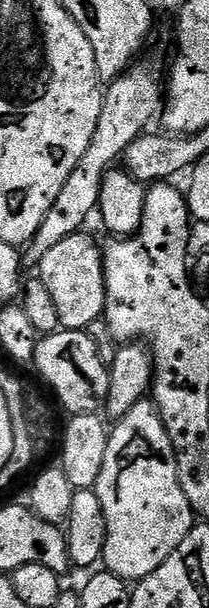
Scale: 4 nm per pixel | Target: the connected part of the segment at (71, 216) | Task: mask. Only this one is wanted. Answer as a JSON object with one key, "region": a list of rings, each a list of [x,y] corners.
{"region":[[[146,58],[135,61],[130,69],[118,78],[113,79],[105,87],[100,108],[100,120],[96,132],[92,132],[92,144],[88,152],[72,168],[72,176],[64,180],[64,188],[60,188],[60,196],[56,196],[56,204],[44,216],[44,224],[36,232],[36,236],[24,250],[24,262],[27,267],[34,268],[53,246],[60,240],[68,240],[68,236],[79,233],[82,226],[91,217],[95,217],[100,200],[100,184],[104,184],[104,176],[115,165],[114,162],[125,155],[134,141],[147,133],[150,121],[155,121],[164,102],[164,72],[162,62],[158,58]]]}

